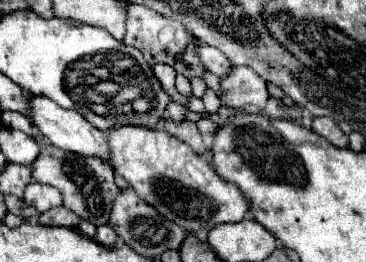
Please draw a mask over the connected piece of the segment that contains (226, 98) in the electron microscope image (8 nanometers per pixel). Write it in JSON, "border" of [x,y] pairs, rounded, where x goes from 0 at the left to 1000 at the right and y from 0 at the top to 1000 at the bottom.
{"border":[[[639,252],[634,282],[607,298],[601,389],[639,412],[721,420],[738,359],[721,298],[672,252]]]}

